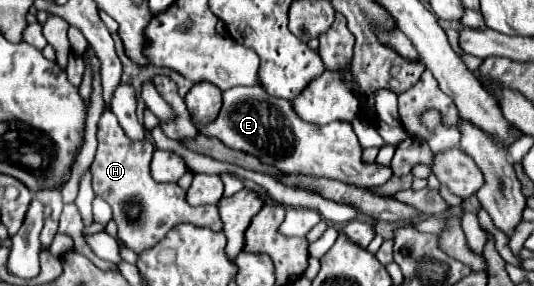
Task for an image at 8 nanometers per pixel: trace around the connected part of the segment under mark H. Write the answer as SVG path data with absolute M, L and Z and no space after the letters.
M104 110L98 122L98 150L90 166L94 194L104 198L114 212L114 222L118 224L118 236L124 244L140 254L142 250L154 248L166 234L180 222L190 222L196 226L222 232L222 220L218 214L218 204L212 206L190 206L186 204L186 192L178 184L156 182L150 174L150 158L154 154L154 144L150 140L130 140L114 118L112 110Z

